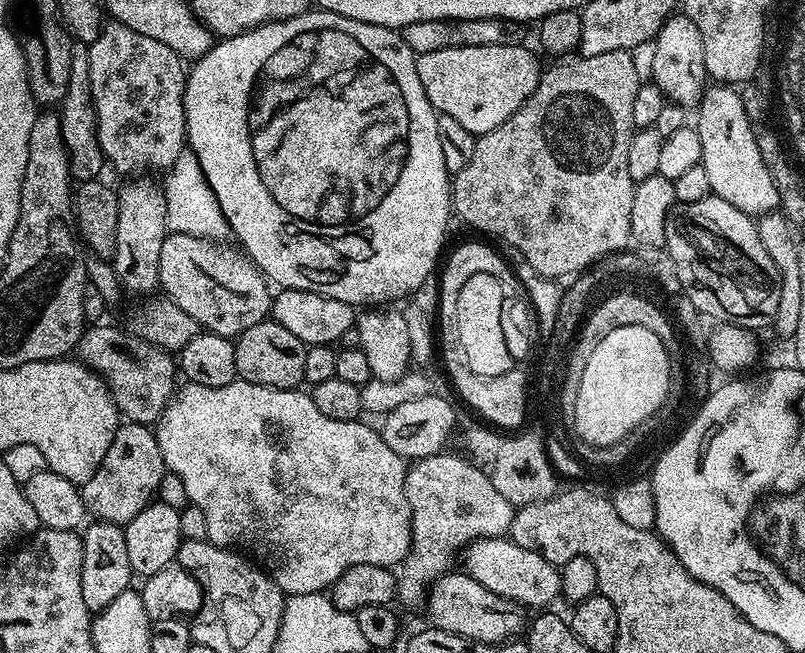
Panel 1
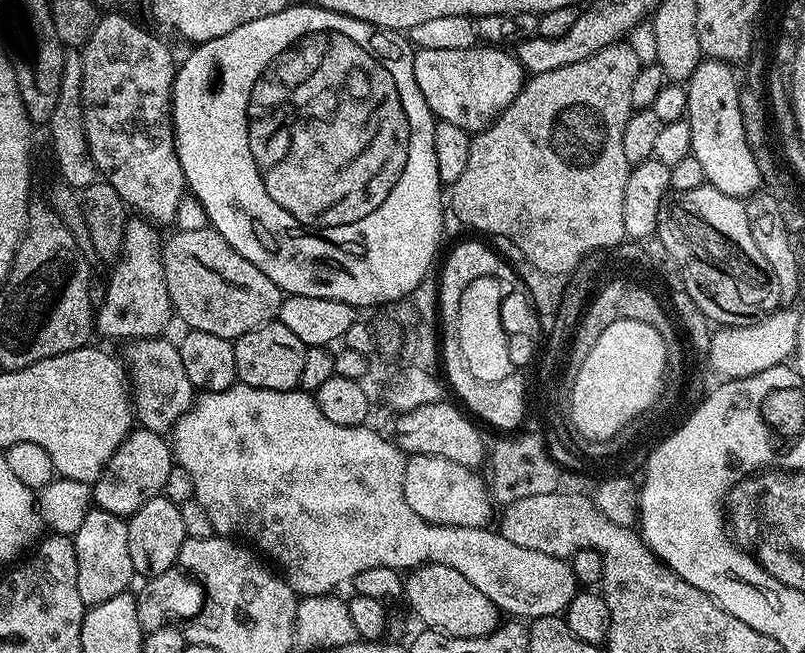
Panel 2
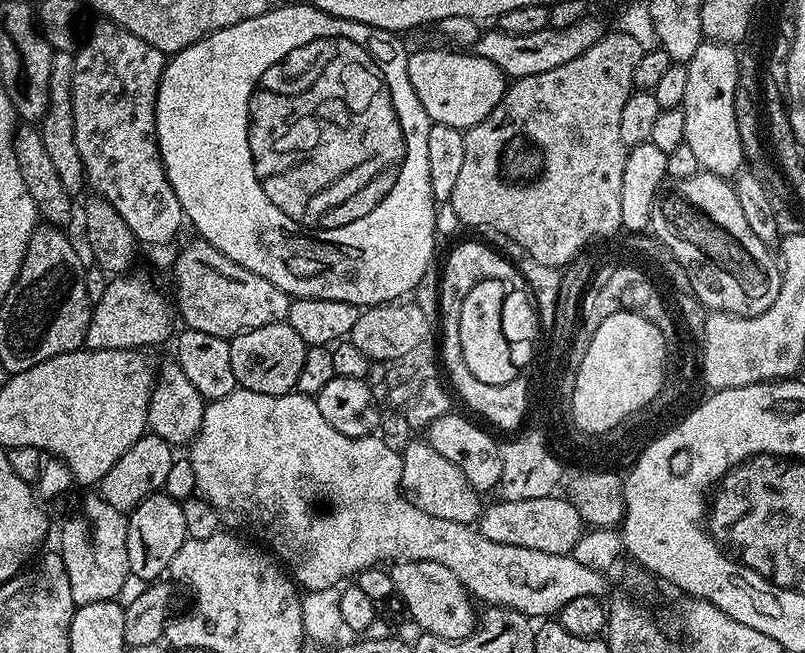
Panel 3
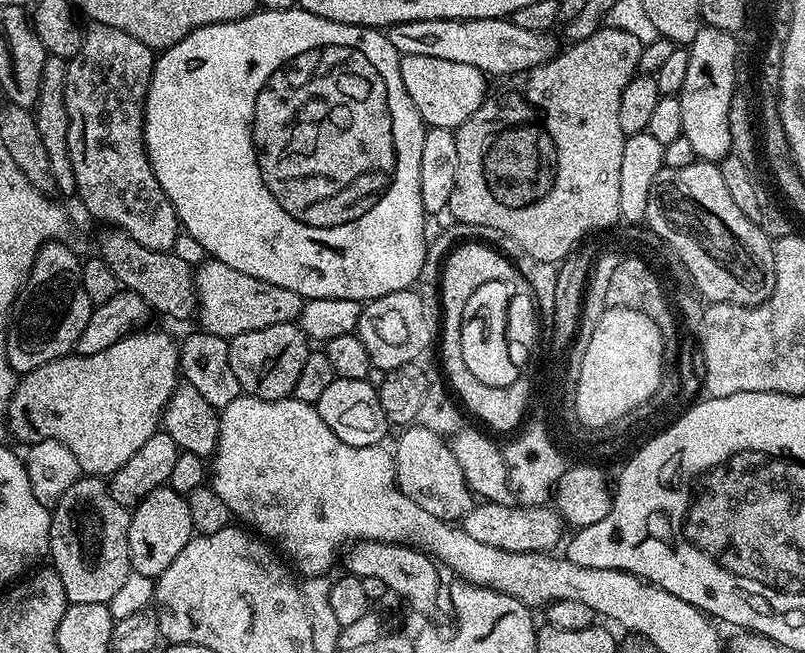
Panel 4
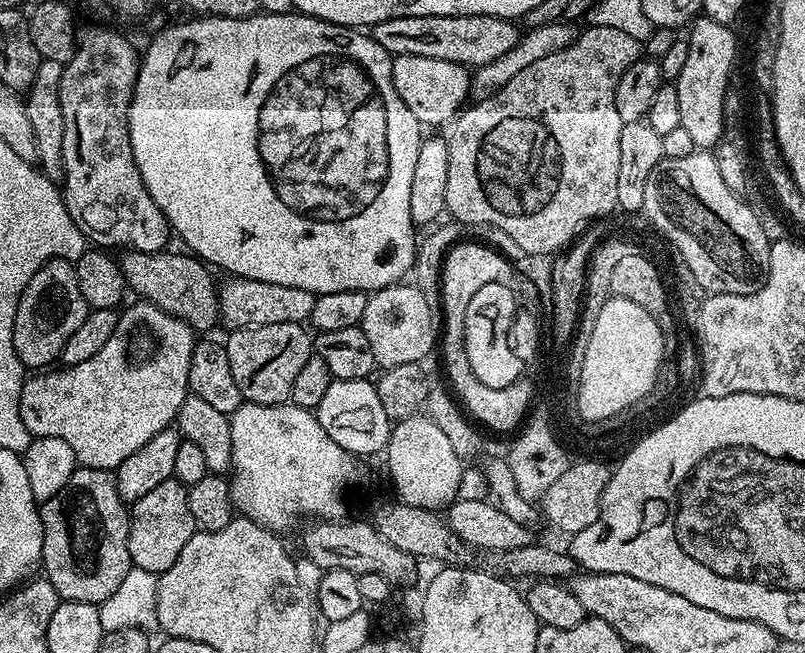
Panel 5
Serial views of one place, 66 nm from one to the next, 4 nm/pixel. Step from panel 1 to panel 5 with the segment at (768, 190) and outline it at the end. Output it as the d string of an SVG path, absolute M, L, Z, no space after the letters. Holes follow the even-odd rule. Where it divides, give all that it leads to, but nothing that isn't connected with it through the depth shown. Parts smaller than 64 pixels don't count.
M701 15L691 25L690 31L692 33L687 33L686 36L689 42L686 66L678 74L674 83L678 90L678 107L682 113L680 126L693 136L697 149L700 150L715 149L724 140L724 116L720 100L724 91L730 86L730 80L728 79L732 76L732 63L736 60L736 36L731 32L732 30L729 25L722 22L714 22L709 16Z

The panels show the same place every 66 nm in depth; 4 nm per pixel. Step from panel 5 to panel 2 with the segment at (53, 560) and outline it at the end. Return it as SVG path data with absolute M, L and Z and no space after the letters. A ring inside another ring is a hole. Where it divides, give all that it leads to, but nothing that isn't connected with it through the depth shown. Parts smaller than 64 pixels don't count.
M93 507L83 519L82 526L71 537L71 542L78 558L78 594L86 606L101 604L106 602L106 598L129 591L128 583L134 580L134 573L125 517Z

